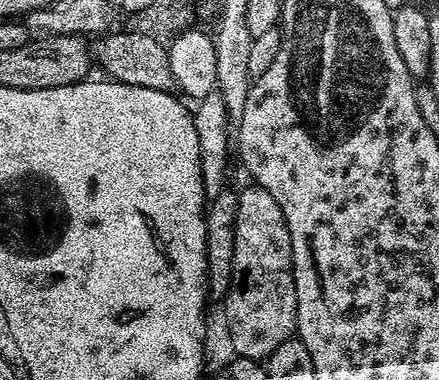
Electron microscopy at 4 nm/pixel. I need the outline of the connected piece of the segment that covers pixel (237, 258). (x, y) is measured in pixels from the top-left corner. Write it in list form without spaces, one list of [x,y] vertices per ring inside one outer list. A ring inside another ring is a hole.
[[[247,184],[244,190],[240,189],[238,191],[238,195],[235,239],[233,240],[233,284],[225,299],[225,307],[227,306],[227,334],[231,337],[231,346],[235,349],[234,353],[238,357],[265,360],[277,348],[277,344],[285,344],[285,340],[292,337],[297,330],[295,324],[297,320],[297,288],[295,287],[295,269],[293,268],[293,244],[289,236],[289,224],[285,224],[285,216],[277,205],[277,200],[273,200],[273,196],[269,196],[269,192],[265,192],[265,188]]]

